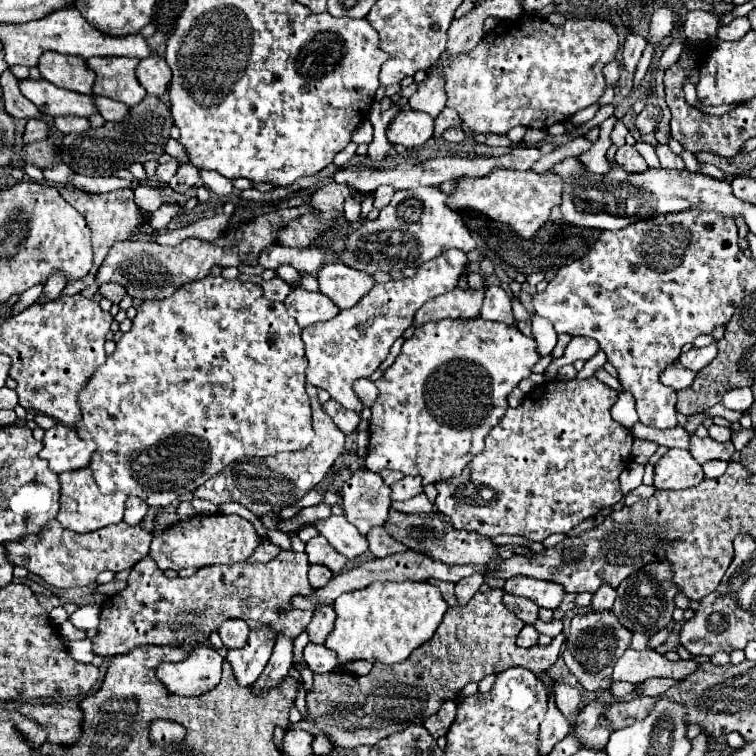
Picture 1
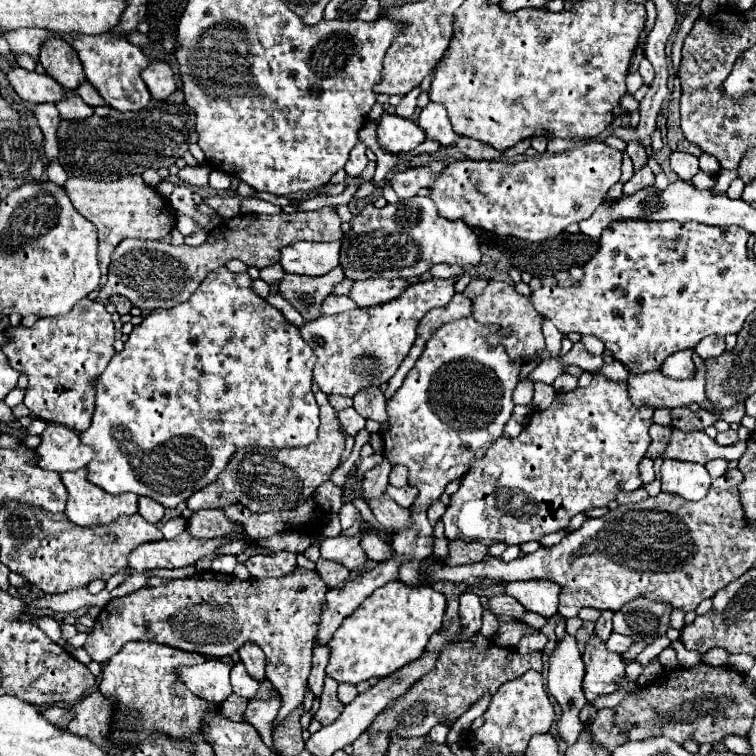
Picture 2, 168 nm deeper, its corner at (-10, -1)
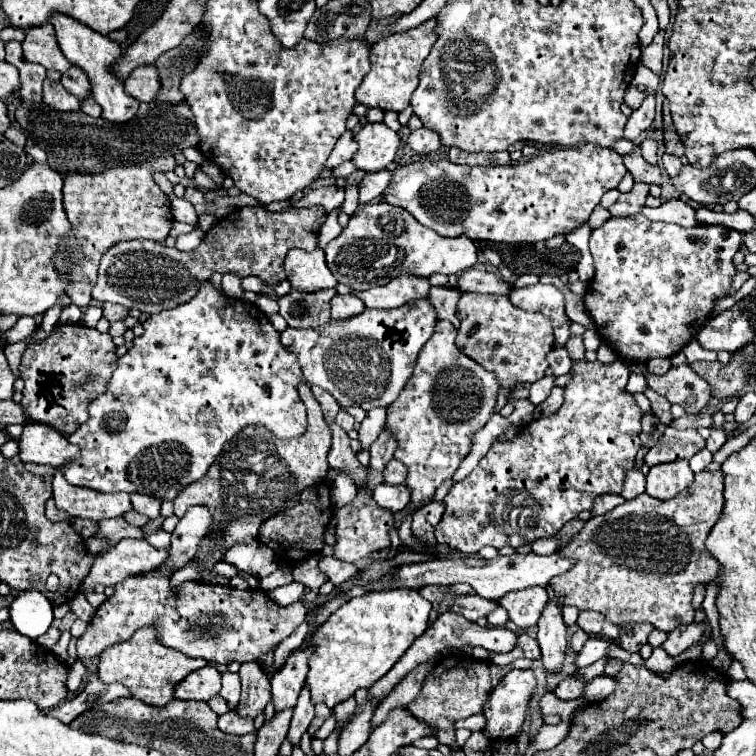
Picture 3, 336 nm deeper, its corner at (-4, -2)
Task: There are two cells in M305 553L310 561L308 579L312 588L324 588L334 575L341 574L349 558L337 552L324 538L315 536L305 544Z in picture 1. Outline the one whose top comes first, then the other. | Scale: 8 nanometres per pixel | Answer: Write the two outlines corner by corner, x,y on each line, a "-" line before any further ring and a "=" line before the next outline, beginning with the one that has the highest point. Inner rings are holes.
315,536
305,544
305,553
308,555
310,564
323,564
327,566
335,575
341,574
348,564
349,558
337,552
324,538
=
311,564
309,566
308,579
312,588
324,588
326,584
330,583
334,575
335,574
331,572
327,566
323,566
323,564

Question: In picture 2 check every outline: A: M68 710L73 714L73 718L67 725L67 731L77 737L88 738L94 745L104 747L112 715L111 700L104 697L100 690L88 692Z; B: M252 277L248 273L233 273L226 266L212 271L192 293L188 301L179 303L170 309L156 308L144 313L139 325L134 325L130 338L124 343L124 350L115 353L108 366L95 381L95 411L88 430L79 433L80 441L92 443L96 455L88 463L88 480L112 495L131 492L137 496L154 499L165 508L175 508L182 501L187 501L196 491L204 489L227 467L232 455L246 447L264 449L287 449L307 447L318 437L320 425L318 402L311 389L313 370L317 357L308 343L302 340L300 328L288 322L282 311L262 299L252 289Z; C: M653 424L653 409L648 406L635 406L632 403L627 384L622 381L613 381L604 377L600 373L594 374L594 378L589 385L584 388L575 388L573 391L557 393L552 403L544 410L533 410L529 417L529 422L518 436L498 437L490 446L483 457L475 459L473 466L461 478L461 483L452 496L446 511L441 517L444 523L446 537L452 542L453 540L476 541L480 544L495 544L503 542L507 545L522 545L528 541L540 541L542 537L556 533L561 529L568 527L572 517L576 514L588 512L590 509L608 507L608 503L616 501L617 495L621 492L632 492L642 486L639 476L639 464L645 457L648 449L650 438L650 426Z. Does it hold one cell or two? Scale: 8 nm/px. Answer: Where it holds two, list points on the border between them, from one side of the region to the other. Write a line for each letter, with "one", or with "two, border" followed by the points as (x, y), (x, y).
A: one
B: one
C: one

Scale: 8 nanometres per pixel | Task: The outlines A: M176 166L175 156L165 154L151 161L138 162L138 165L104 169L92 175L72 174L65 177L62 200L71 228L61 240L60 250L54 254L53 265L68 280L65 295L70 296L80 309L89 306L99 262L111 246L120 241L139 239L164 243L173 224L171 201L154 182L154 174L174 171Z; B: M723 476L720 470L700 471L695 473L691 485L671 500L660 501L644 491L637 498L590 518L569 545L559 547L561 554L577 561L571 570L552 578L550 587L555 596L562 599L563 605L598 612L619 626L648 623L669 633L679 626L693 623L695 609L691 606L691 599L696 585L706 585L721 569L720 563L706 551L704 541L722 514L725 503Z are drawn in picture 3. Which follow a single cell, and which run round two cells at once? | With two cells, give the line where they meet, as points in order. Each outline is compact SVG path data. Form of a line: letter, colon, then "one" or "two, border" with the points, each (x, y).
A: one
B: one

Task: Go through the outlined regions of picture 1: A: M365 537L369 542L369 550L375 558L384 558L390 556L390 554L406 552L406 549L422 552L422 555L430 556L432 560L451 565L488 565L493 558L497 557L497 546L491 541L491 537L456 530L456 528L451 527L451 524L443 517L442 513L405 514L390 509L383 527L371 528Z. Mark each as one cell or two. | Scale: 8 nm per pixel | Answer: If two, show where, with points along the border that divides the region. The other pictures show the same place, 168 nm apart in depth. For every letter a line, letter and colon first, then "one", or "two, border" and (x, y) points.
A: two, border (383, 526), (387, 533), (406, 548)

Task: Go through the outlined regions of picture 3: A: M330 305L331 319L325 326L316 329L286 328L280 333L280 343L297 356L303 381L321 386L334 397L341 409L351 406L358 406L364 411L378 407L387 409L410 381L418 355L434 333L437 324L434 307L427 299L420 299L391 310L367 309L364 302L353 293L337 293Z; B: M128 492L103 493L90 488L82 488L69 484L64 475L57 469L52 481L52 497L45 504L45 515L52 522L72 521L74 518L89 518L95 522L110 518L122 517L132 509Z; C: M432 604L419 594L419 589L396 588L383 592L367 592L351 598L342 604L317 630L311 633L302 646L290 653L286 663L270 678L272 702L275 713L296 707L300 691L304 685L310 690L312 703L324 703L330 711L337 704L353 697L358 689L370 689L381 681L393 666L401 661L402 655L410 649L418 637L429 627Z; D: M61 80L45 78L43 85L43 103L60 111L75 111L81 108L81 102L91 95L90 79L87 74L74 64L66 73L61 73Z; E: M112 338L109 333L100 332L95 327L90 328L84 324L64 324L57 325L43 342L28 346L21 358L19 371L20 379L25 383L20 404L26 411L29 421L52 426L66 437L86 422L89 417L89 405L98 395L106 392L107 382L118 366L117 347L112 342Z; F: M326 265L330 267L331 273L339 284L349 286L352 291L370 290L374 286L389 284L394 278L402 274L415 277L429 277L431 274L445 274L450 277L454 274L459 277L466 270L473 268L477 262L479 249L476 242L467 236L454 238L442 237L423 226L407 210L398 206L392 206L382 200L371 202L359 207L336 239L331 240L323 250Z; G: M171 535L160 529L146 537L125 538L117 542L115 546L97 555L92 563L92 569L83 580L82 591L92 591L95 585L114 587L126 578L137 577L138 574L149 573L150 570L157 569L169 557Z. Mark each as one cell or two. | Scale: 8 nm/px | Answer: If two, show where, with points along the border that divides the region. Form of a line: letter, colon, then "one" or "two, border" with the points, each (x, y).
A: two, border (367, 309), (345, 319), (330, 319)
B: two, border (51, 497), (59, 509), (67, 512), (73, 518)
C: two, border (296, 650), (307, 648), (311, 650), (303, 682), (305, 684)
D: two, border (58, 81), (70, 92), (81, 101)
E: one
F: one
G: two, border (145, 537), (149, 543), (157, 548), (168, 549)

